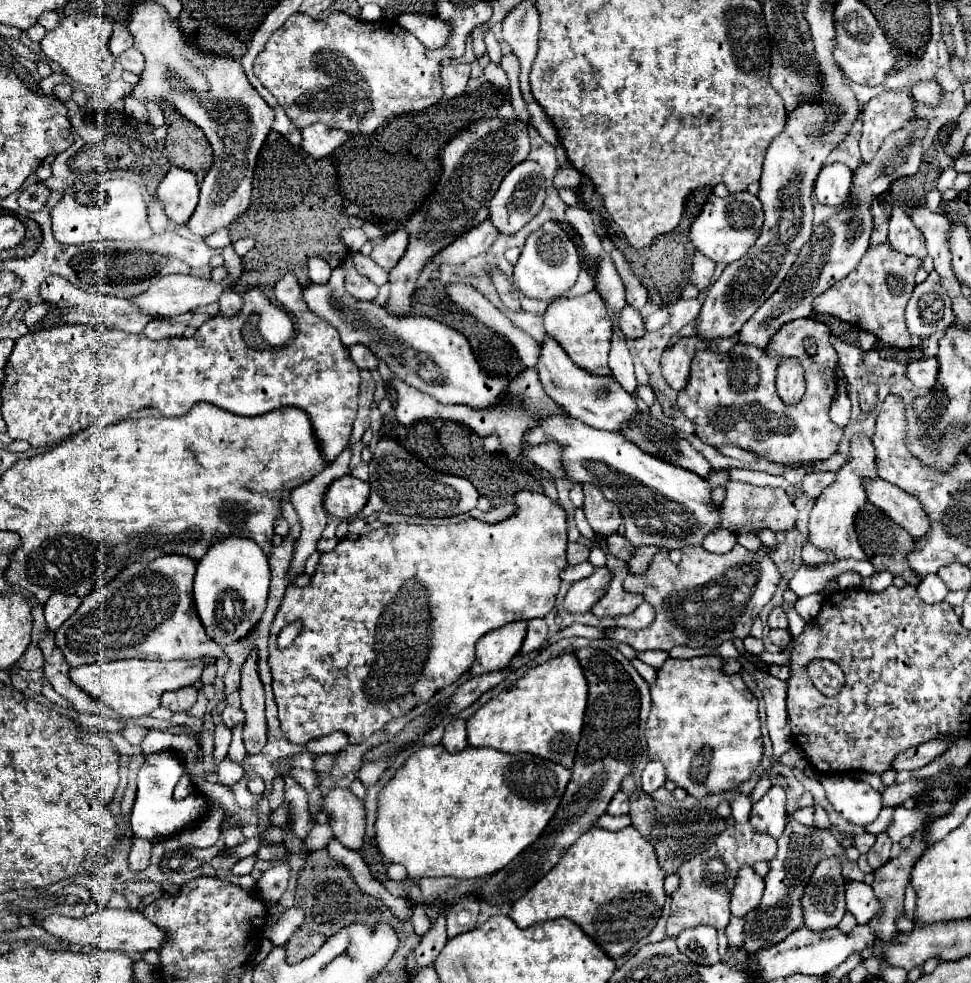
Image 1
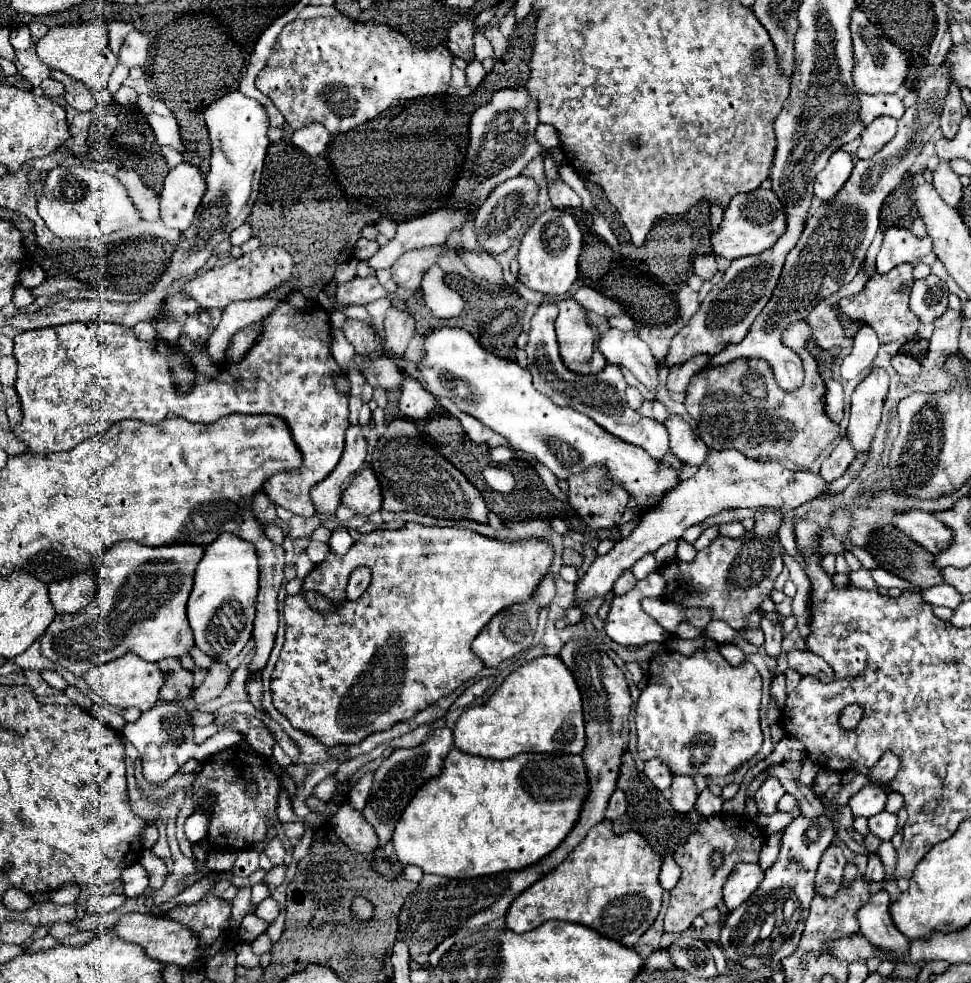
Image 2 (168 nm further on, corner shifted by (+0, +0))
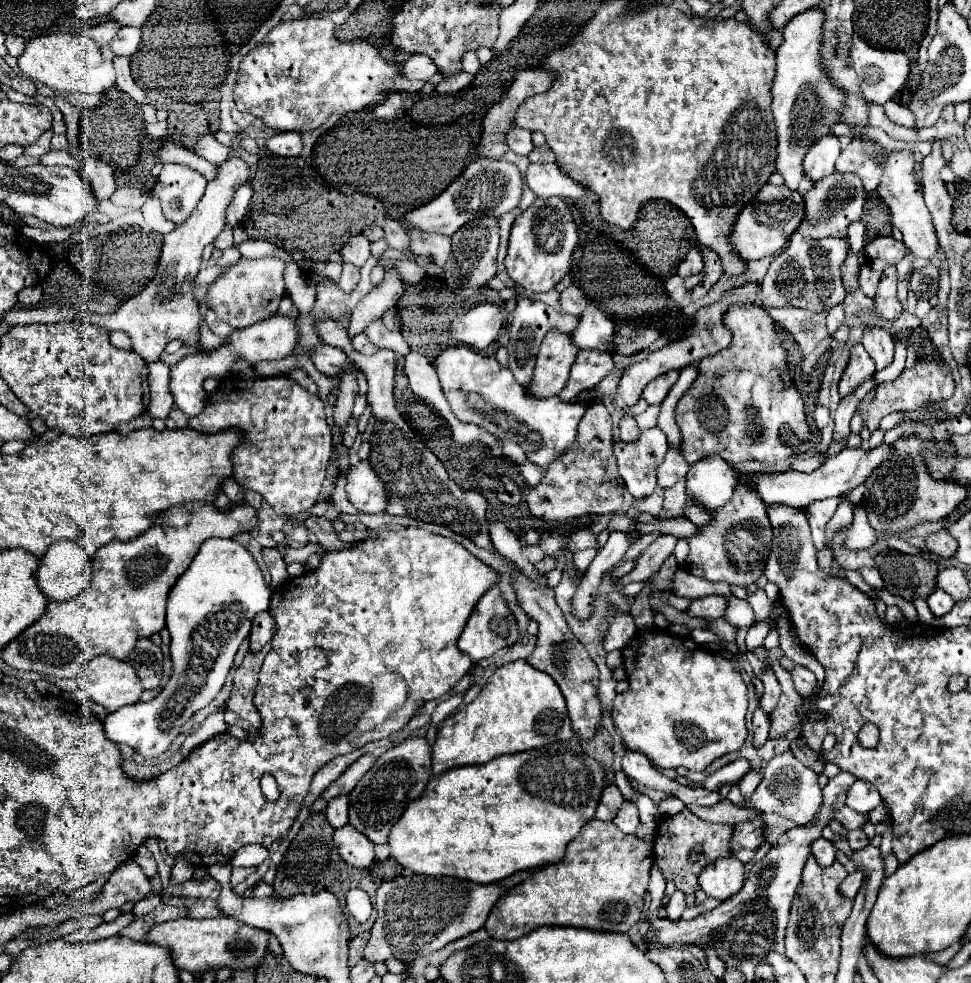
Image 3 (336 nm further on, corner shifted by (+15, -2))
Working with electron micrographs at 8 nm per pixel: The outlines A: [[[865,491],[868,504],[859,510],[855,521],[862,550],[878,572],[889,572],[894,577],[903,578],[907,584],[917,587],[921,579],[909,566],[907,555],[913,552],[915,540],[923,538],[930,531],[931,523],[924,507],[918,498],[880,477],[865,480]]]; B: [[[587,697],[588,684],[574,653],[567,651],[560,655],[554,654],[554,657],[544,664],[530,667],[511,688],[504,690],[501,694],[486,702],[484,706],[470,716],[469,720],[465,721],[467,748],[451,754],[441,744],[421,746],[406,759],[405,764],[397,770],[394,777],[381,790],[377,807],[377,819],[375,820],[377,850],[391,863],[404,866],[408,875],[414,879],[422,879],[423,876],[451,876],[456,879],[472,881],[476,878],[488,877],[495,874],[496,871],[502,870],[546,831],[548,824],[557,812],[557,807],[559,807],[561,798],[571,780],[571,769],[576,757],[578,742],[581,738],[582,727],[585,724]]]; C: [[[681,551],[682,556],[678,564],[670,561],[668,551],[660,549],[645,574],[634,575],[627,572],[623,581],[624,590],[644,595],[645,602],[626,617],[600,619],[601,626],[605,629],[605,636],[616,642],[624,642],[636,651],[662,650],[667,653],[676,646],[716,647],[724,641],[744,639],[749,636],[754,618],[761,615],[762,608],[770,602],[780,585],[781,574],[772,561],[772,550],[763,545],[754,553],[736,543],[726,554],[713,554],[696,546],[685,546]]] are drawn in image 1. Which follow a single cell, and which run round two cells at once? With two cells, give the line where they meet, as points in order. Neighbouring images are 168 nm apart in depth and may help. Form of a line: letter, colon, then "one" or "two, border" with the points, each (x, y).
A: two, border (868, 504), (872, 504), (880, 509), (915, 539)
B: two, border (468, 747), (492, 747), (507, 753), (525, 751), (540, 758), (552, 760), (570, 769)
C: two, border (645, 601), (654, 610), (654, 617), (649, 625), (640, 629), (622, 626), (605, 629)

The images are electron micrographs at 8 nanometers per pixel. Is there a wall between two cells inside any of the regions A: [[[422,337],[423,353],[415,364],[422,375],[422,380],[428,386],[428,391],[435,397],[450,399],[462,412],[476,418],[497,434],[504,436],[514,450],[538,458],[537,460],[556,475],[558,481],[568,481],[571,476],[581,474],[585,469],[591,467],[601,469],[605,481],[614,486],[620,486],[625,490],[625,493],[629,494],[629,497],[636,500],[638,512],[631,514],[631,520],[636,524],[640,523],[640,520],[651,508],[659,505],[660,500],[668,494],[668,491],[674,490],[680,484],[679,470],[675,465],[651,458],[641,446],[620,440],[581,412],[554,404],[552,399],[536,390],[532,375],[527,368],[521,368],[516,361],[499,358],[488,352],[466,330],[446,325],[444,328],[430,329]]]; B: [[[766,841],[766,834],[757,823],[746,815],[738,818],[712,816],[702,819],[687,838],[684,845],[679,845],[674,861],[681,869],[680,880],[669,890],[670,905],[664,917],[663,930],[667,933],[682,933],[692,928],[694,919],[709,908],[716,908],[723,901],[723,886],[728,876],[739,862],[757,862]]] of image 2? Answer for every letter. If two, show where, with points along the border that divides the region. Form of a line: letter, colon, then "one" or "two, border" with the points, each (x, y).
A: one
B: one

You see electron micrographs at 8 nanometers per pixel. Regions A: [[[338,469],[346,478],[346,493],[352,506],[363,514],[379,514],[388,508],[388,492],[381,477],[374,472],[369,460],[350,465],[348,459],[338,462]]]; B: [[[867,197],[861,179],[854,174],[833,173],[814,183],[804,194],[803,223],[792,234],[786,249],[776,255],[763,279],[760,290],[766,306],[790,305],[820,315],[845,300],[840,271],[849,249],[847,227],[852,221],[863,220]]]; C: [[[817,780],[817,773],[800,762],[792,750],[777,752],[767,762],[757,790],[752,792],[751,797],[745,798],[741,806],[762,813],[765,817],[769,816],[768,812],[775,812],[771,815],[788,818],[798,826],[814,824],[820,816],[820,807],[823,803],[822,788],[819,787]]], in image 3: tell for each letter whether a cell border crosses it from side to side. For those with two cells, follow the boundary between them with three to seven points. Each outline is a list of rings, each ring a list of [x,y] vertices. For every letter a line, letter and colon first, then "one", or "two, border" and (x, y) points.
A: one
B: one
C: one

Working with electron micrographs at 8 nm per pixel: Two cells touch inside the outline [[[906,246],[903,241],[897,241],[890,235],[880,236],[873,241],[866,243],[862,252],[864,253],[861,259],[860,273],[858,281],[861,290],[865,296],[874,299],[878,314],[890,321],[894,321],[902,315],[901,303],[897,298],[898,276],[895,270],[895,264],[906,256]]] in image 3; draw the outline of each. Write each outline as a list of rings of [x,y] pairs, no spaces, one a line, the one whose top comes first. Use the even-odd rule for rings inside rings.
[[[890,235],[880,236],[866,243],[862,252],[858,281],[865,296],[874,299],[884,269],[895,265],[906,256],[903,241],[897,241]]]
[[[888,265],[884,269],[874,297],[878,314],[890,321],[899,318],[903,312],[896,295],[898,276],[895,268],[895,265]]]

